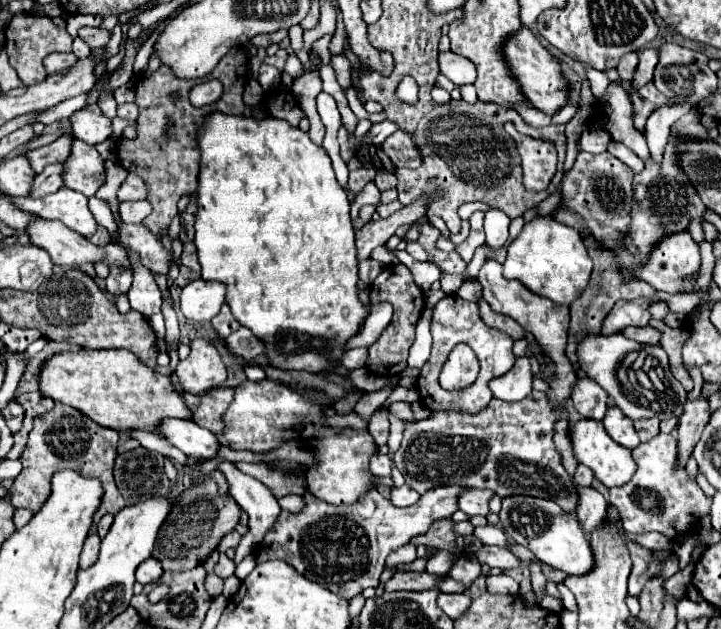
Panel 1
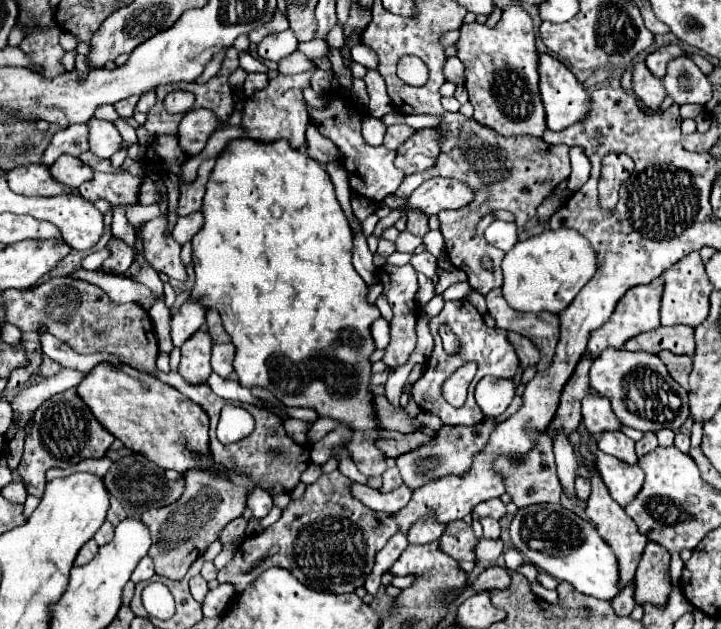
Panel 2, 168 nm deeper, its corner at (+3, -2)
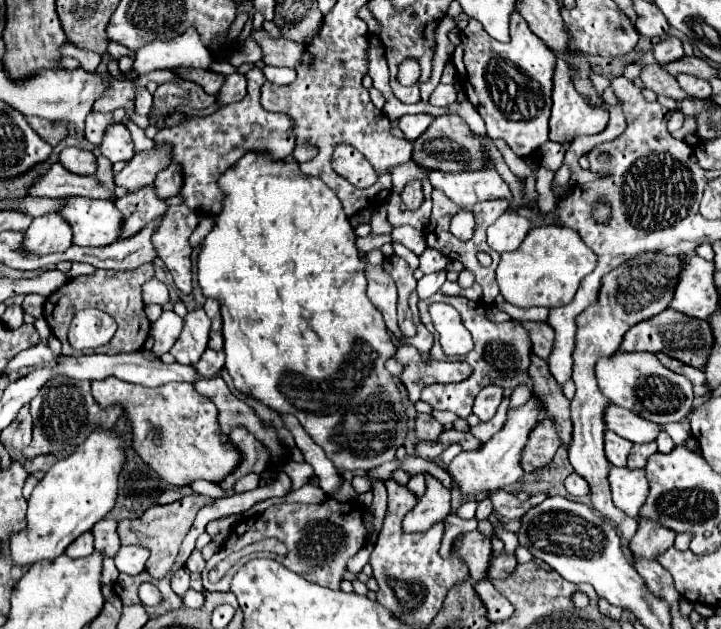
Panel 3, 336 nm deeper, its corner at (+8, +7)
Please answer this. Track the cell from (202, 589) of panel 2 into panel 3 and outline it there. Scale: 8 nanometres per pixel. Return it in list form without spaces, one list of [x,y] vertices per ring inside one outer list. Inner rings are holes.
[[[180,568],[180,570],[176,570],[174,574],[172,574],[172,580],[170,580],[170,586],[172,586],[172,590],[178,594],[178,596],[182,596],[190,586],[190,572],[188,572],[188,568]]]

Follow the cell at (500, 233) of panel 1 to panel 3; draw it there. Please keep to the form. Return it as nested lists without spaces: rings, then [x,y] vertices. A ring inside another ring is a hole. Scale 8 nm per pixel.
[[[506,212],[488,228],[488,246],[500,254],[514,252],[530,228],[530,220],[518,216],[516,212]]]

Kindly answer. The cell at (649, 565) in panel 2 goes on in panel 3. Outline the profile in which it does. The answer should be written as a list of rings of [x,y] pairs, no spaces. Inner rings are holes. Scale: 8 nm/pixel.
[[[638,520],[638,530],[630,540],[632,554],[638,554],[642,558],[654,560],[656,554],[662,554],[662,550],[670,548],[674,544],[676,532],[654,522],[654,520]]]

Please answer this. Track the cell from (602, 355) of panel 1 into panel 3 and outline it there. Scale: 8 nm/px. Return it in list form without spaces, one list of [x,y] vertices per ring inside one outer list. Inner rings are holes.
[[[620,350],[620,354],[612,358],[600,358],[596,366],[596,378],[602,394],[608,396],[612,404],[638,412],[642,418],[650,422],[656,424],[680,422],[692,410],[692,402],[694,402],[692,382],[664,368],[654,354],[646,354],[646,352],[626,354]]]

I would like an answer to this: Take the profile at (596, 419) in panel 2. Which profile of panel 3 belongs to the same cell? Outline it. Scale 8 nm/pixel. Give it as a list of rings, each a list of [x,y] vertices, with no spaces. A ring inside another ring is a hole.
[[[610,406],[606,410],[606,426],[608,430],[616,432],[622,438],[628,438],[634,444],[644,444],[644,442],[654,442],[658,434],[662,432],[662,426],[648,422],[640,418],[638,414],[620,408],[620,406]]]

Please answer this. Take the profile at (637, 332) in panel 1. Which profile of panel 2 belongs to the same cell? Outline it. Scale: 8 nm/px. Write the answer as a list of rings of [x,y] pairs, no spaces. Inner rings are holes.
[[[673,325],[673,327],[657,327],[653,331],[647,331],[643,335],[631,337],[625,343],[627,351],[649,351],[659,353],[661,349],[669,349],[673,353],[685,353],[693,355],[695,351],[695,339],[693,339],[693,327],[687,325]]]

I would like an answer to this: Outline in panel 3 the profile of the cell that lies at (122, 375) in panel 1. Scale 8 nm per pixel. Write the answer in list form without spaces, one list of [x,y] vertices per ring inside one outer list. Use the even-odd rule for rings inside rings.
[[[118,378],[94,380],[94,400],[106,408],[110,404],[122,404],[130,416],[134,430],[136,454],[168,484],[182,488],[194,480],[208,480],[220,484],[226,480],[242,462],[242,454],[220,430],[218,408],[188,382],[170,382],[158,388],[146,388],[130,384]]]

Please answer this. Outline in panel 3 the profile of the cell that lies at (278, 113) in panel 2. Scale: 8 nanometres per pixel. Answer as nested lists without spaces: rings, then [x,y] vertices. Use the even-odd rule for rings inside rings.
[[[252,68],[250,72],[246,72],[246,82],[248,94],[242,102],[224,106],[206,118],[182,118],[180,124],[162,128],[154,138],[154,142],[170,142],[174,146],[172,162],[182,164],[184,168],[184,186],[180,196],[184,198],[184,204],[198,214],[204,212],[208,216],[214,216],[220,212],[224,192],[218,188],[218,178],[228,168],[232,168],[246,152],[266,152],[274,160],[282,160],[294,150],[290,118],[286,118],[286,114],[270,114],[260,106],[260,86],[266,82],[262,70]]]

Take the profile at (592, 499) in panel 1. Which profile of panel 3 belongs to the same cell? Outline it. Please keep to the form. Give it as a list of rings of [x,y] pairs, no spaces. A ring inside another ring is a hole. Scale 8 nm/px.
[[[522,322],[532,338],[532,352],[547,362],[554,346],[554,330],[542,322]]]

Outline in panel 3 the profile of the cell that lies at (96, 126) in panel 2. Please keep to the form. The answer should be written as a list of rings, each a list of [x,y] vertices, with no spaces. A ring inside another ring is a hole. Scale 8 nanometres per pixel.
[[[122,124],[110,126],[106,132],[106,138],[100,144],[102,154],[114,164],[114,162],[130,162],[134,152],[134,144],[130,138],[130,132]]]

